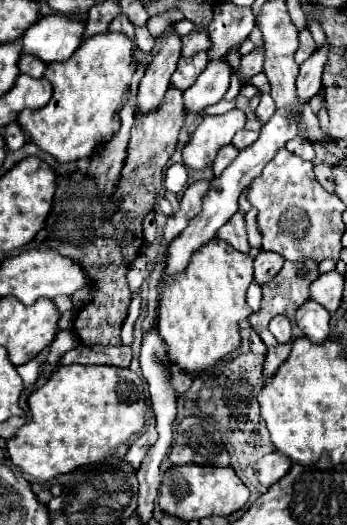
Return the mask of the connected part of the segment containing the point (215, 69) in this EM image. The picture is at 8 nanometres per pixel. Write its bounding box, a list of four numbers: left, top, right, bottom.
[184,58,232,112]

